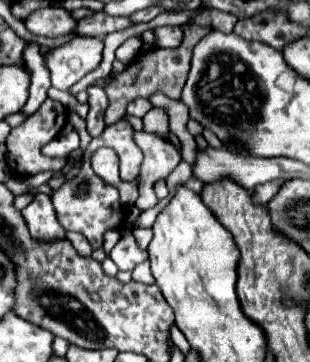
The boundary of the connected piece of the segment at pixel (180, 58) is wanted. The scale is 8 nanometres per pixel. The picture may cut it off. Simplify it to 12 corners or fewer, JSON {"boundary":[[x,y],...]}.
{"boundary":[[182,26],[180,48],[138,52],[110,74],[106,124],[136,98],[180,100],[192,48],[210,28]]}

